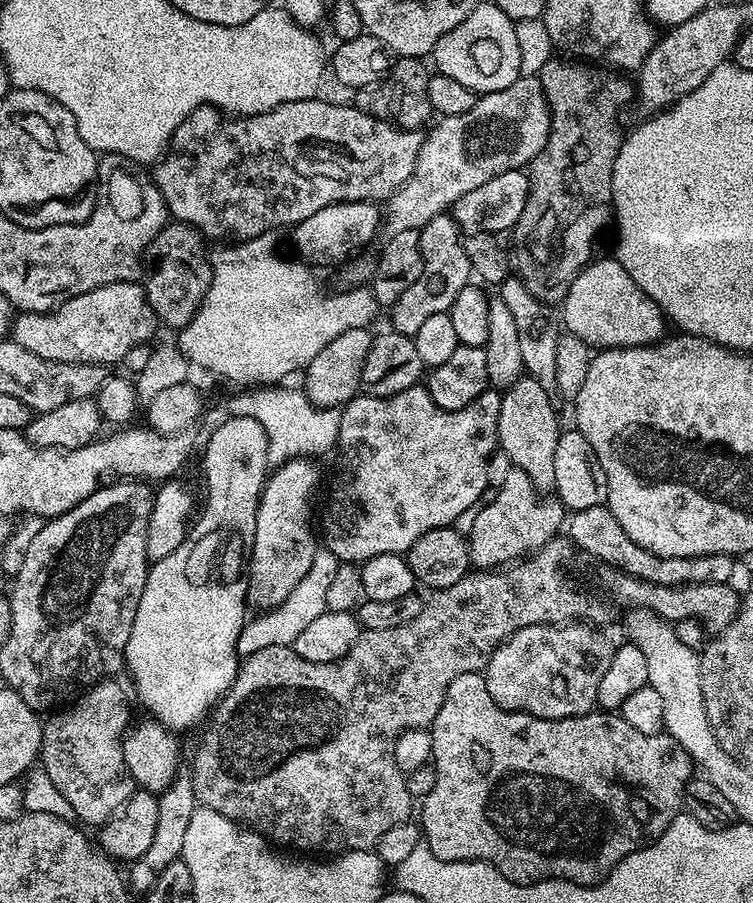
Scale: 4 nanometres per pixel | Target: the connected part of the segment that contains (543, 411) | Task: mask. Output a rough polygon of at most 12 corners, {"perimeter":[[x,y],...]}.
{"perimeter":[[533,376],[503,389],[499,451],[548,494],[562,431]]}

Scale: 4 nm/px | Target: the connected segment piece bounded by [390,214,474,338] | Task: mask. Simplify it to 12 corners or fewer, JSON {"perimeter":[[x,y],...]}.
{"perimeter":[[456,219],[419,229],[422,274],[390,305],[391,331],[415,338],[474,273]]}

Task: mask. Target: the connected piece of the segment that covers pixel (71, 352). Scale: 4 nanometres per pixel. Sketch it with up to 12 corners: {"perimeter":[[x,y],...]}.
{"perimeter":[[143,283],[20,312],[11,339],[112,366],[158,321]]}

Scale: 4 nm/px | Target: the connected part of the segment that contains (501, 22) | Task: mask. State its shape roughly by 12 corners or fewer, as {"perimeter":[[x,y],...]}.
{"perimeter":[[482,2],[430,54],[483,94],[520,76],[515,23]]}

